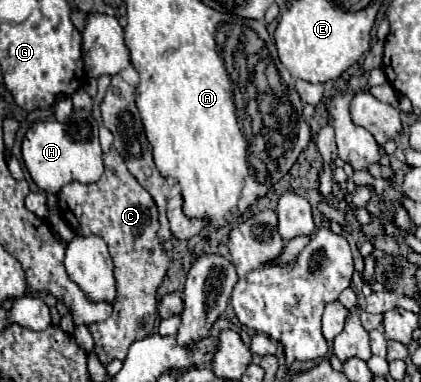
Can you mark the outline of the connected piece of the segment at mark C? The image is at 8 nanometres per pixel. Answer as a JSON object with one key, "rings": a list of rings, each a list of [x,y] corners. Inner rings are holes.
{"rings":[[[112,150],[110,156],[104,156],[106,172],[104,176],[90,184],[82,186],[72,182],[58,192],[58,212],[68,222],[68,226],[82,236],[100,236],[108,244],[108,252],[114,260],[114,278],[116,278],[116,300],[114,312],[104,322],[94,322],[88,326],[94,344],[96,356],[102,360],[124,360],[128,348],[134,340],[144,340],[154,332],[156,324],[156,290],[168,270],[168,258],[160,248],[156,230],[158,230],[158,210],[154,200],[126,170],[122,158]],[[80,214],[90,214],[86,222],[80,222]]]}

